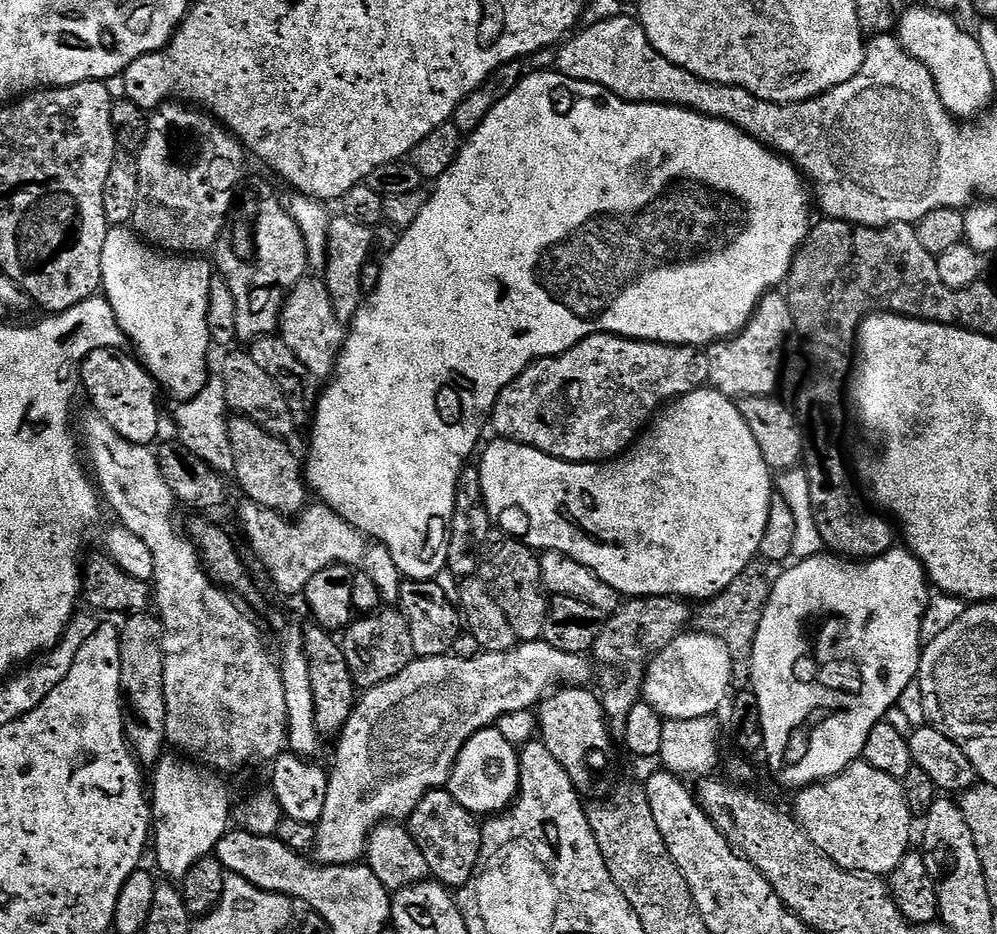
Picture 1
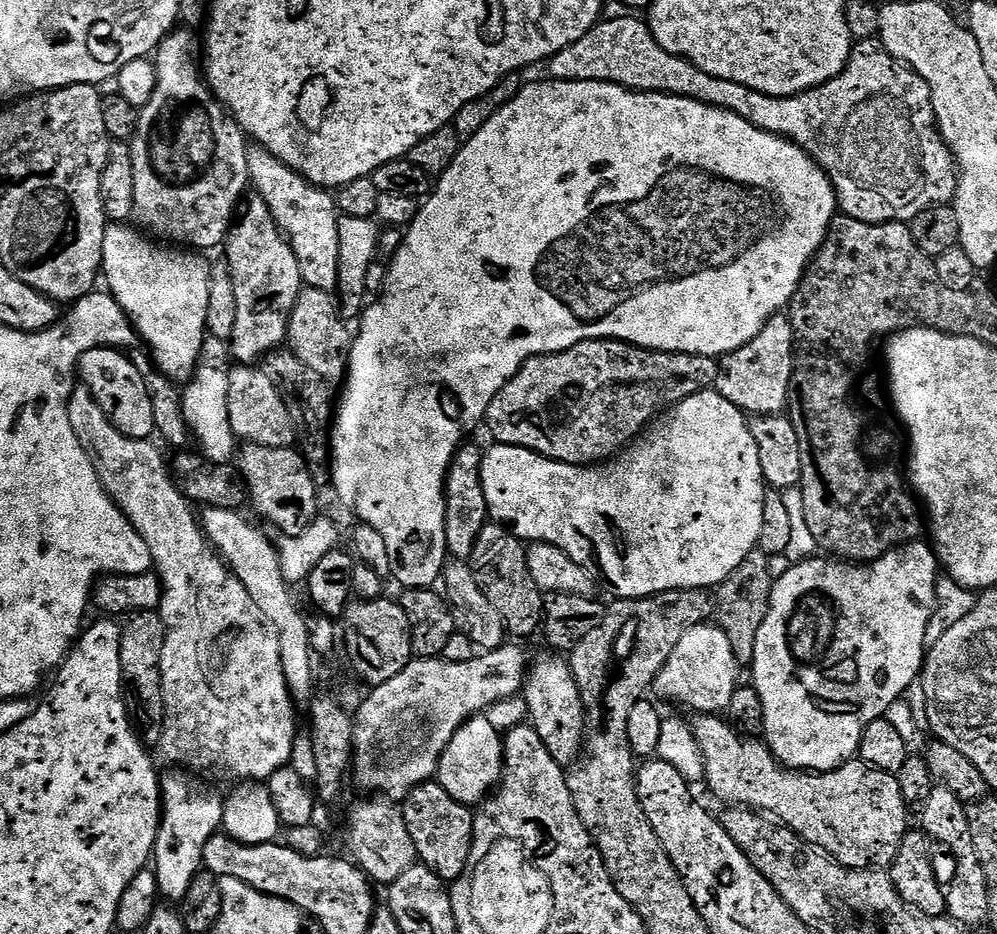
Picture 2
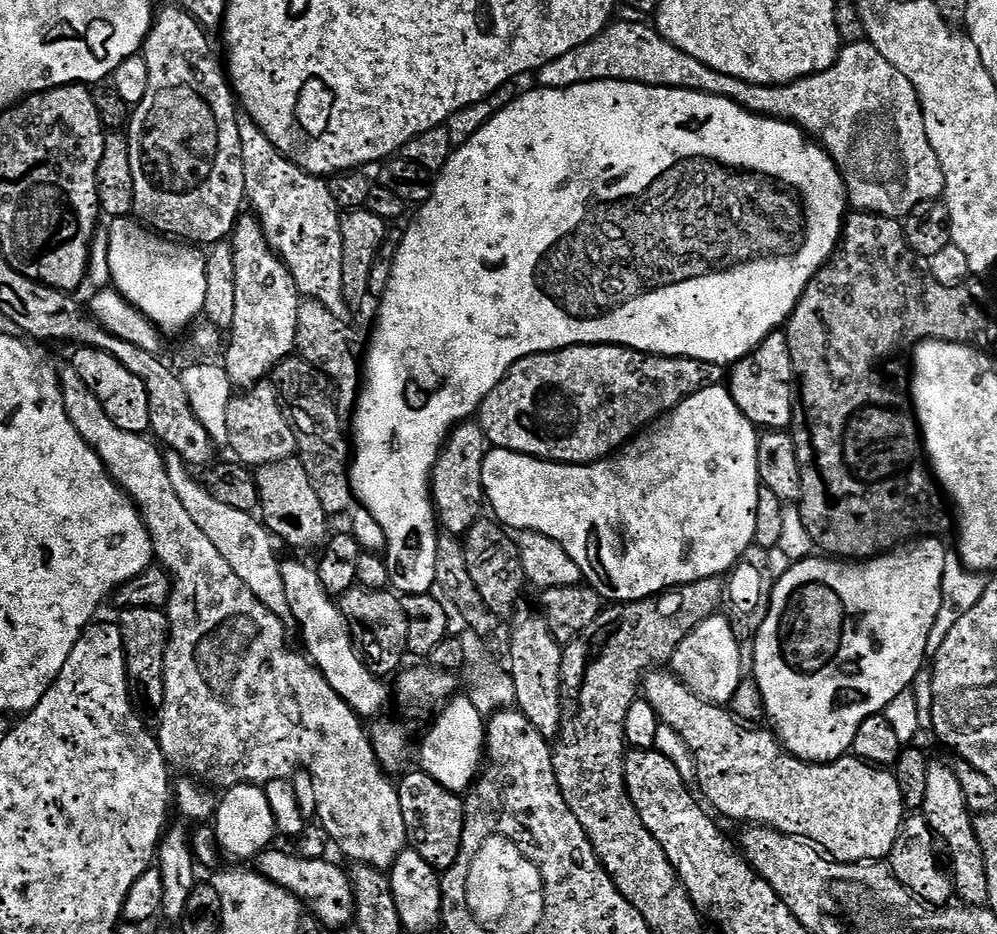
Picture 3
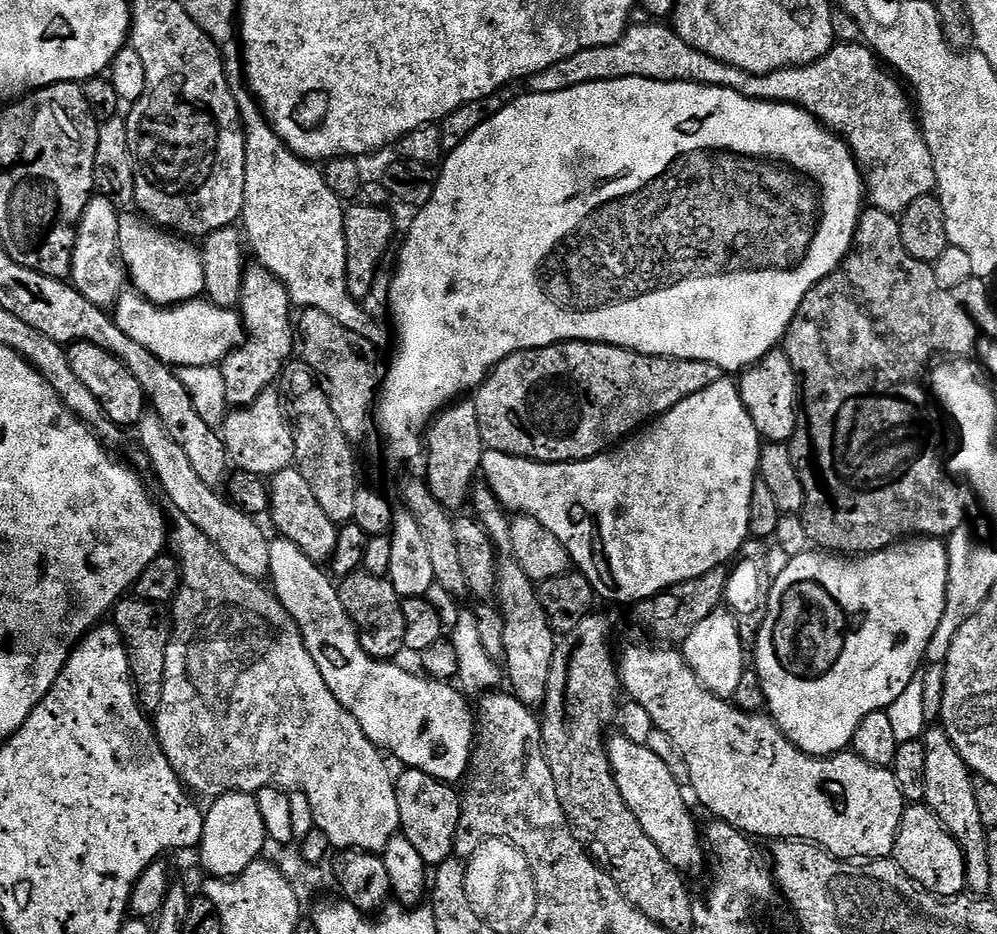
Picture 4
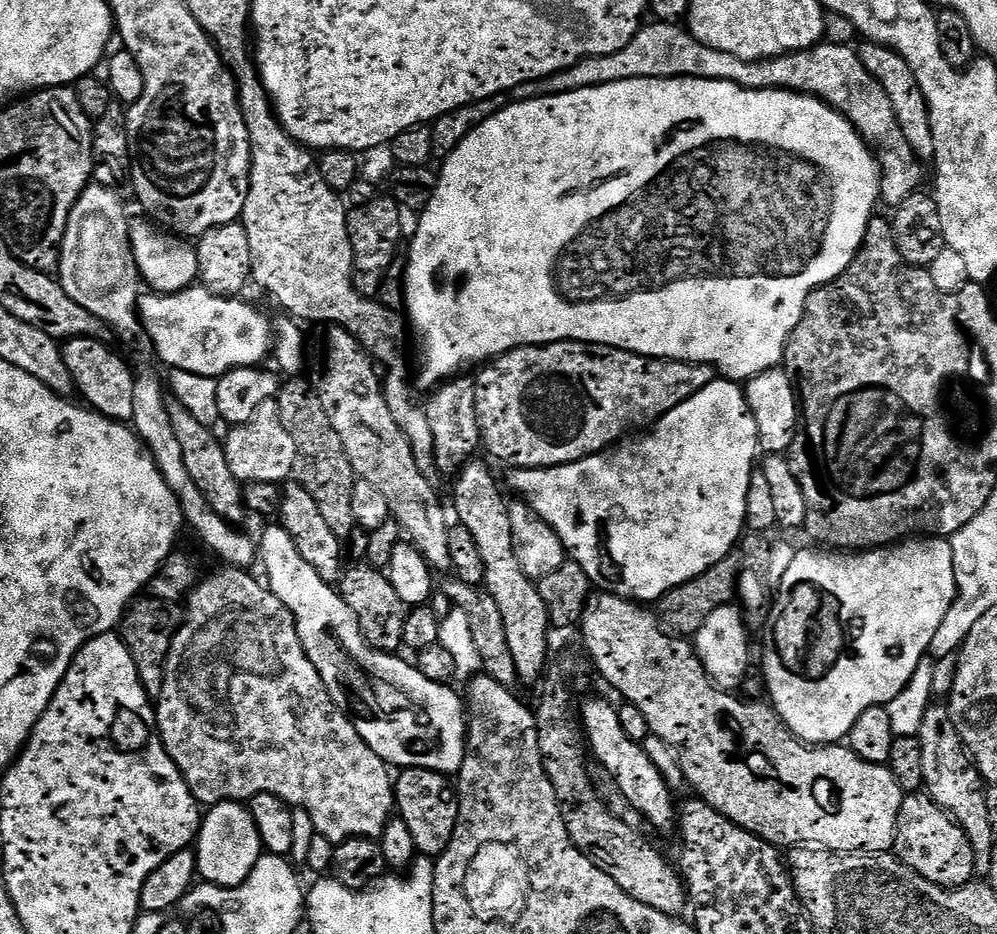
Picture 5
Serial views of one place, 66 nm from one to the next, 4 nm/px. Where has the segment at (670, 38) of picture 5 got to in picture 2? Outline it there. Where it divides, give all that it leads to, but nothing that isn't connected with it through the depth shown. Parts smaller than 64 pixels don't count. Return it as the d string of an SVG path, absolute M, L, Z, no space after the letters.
M620 14L617 20L601 19L599 24L595 24L590 31L582 34L582 38L578 38L578 42L574 42L570 46L566 46L566 50L558 50L558 54L554 54L552 59L547 61L547 75L553 80L597 80L598 82L610 82L611 84L621 84L624 88L633 88L635 92L661 92L662 94L670 94L671 96L685 96L691 100L697 100L703 104L713 104L716 108L725 108L734 114L738 114L738 118L746 118L754 126L758 126L762 130L772 132L776 136L785 136L790 142L794 142L804 151L808 152L819 164L820 169L830 178L832 188L836 192L836 203L839 211L845 216L854 218L858 222L866 222L867 224L890 224L893 222L911 222L915 217L936 205L947 205L949 201L956 195L956 177L958 169L956 166L956 158L946 146L946 142L940 137L940 132L936 128L936 115L934 114L934 106L932 105L932 95L930 94L930 86L926 86L926 82L913 70L895 60L890 53L885 52L883 47L875 39L861 40L855 45L848 59L846 67L840 71L830 82L826 82L817 88L811 88L805 92L799 92L796 96L767 96L761 92L750 90L746 86L742 86L733 80L726 78L714 78L714 74L706 74L706 70L698 70L698 66L694 66L686 58L670 54L670 50L662 50L662 46L658 46L658 42L654 38L654 34L648 29L647 23L643 19L635 20L635 15Z

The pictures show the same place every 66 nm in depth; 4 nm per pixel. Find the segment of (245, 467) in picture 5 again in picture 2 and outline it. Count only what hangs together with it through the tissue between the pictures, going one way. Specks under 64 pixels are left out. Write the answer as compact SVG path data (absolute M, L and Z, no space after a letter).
M236 364L227 369L230 390L230 426L234 430L237 441L270 446L271 448L291 448L297 443L296 427L292 424L290 410L286 410L286 402L282 402L282 394L266 378L266 374L256 366Z

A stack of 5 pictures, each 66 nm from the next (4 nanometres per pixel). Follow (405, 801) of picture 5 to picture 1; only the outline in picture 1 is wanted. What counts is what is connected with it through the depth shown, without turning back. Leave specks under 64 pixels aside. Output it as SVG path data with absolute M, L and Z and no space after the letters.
M447 790L426 793L406 821L418 850L422 850L422 858L426 858L429 873L449 890L473 883L476 863L482 860L481 825L481 821L466 811Z

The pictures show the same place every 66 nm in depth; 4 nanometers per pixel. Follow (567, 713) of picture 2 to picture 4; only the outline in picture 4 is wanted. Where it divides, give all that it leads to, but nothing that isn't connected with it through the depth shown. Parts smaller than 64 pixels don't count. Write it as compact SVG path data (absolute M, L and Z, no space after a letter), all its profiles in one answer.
M514 562L499 565L498 603L504 617L504 658L506 684L511 695L533 710L543 705L548 694L548 675L554 662L554 650L558 643L557 633L553 632L542 610L537 585Z

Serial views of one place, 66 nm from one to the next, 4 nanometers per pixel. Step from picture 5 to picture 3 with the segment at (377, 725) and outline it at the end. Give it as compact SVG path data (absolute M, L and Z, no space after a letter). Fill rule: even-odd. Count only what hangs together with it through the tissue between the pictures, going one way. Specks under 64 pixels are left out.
M287 559L281 563L280 569L282 570L282 582L286 582L286 598L290 602L291 619L297 620L301 630L304 631L304 644L308 647L306 652L312 663L319 668L326 682L330 682L330 686L356 711L357 716L361 718L379 717L383 713L380 711L383 710L384 703L390 700L389 685L387 688L384 685L387 683L381 677L375 676L360 660L356 647L352 645L352 636L348 632L348 619L340 613L339 603L329 596L327 590L322 586L319 571L313 565L311 568L310 565L303 564L300 560ZM464 696L453 699L445 708L448 709L437 718L432 733L429 734L420 750L421 764L419 765L446 790L464 794L476 783L482 771L482 761L486 756L486 717L477 710L472 699Z

